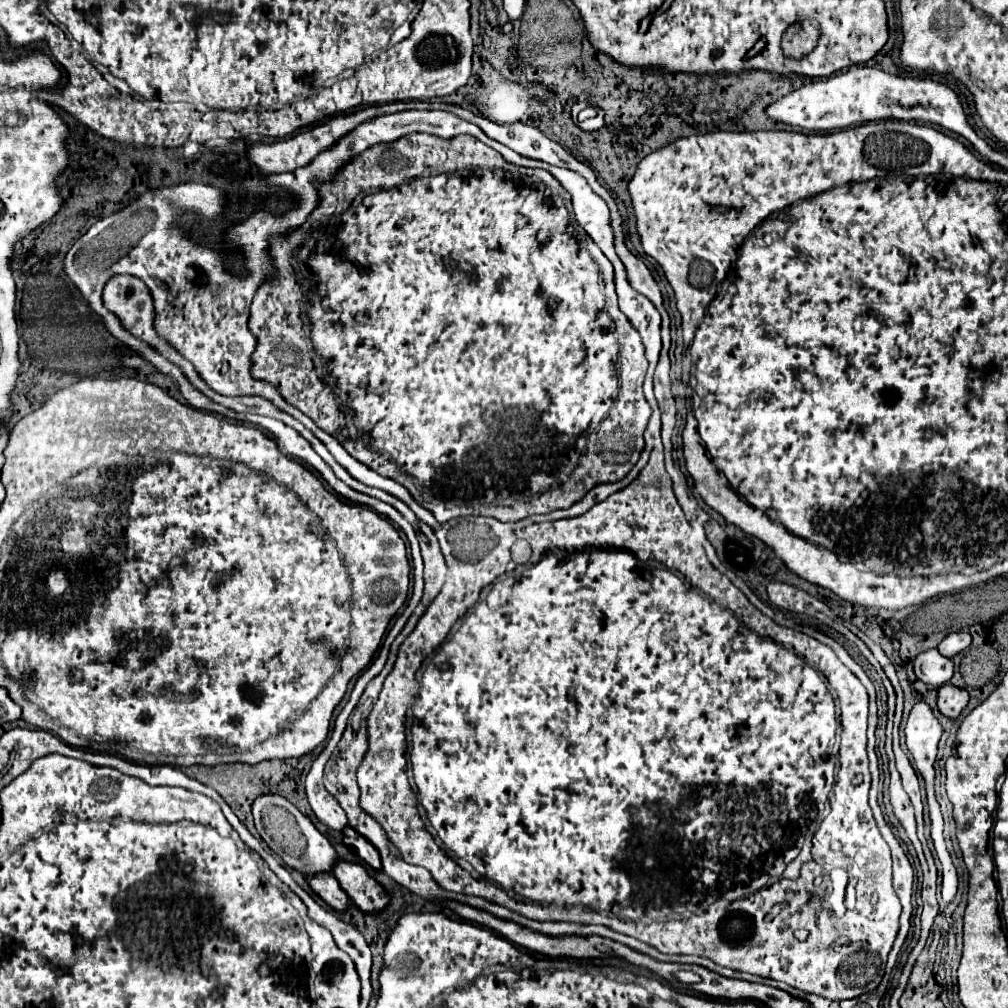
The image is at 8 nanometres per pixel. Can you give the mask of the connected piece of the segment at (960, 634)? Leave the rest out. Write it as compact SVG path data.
M956 631L956 633L950 633L942 639L942 643L938 645L938 651L944 655L944 657L954 657L958 655L960 651L964 651L966 647L970 647L972 643L972 637L970 633L966 631Z

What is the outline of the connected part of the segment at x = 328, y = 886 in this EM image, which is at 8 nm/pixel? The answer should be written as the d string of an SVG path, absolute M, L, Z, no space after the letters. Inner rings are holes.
M316 875L308 879L310 887L314 889L314 893L326 901L334 911L346 911L350 907L350 899L348 895L342 891L340 883L332 877L332 875Z

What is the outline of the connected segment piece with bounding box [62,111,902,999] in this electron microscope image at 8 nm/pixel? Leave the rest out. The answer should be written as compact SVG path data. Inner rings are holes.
M400 111L400 113L392 113L392 115L382 115L382 117L376 117L376 119L370 119L370 121L366 121L366 123L362 123L362 125L360 125L360 127L356 127L356 129L354 129L354 131L352 131L352 133L348 133L348 135L346 135L346 137L344 137L344 139L340 139L340 143L336 143L336 145L334 145L334 147L332 147L332 149L328 149L328 151L324 151L324 153L320 153L320 155L318 155L318 157L316 157L316 159L314 159L314 161L312 161L312 163L308 163L308 165L306 165L306 167L298 167L298 169L296 169L296 171L292 171L292 173L280 173L280 175L268 175L268 177L266 177L266 183L268 183L268 187L272 187L272 189L274 189L274 193L280 193L280 191L290 191L290 193L292 193L292 195L298 195L298 197L300 197L300 199L298 199L298 203L296 203L296 207L294 207L294 211L286 211L286 215L282 215L282 217L278 217L278 215L274 215L274 213L270 213L270 211L268 211L268 209L264 209L264 211L254 211L254 213L252 213L252 215L250 215L250 217L248 217L248 219L246 219L246 221L244 221L244 223L240 223L240 225L234 225L234 227L226 227L226 229L224 229L224 231L222 231L222 235L224 235L224 237L226 237L226 239L228 239L228 241L230 241L230 243L236 243L236 245L238 245L238 247L240 247L240 251L242 251L242 255L244 255L244 257L246 257L246 269L248 269L248 271L250 271L250 273L226 273L226 271L224 271L224 261L222 261L222 255L220 255L220 253L218 253L218 251L214 251L214 249L204 249L204 247L198 247L198 245L194 245L194 243L192 243L192 241L190 241L190 239L188 239L188 233L186 233L186 229L182 229L182 227L180 227L180 225L178 225L178 221L180 221L180 217L182 217L182 215L184 215L184 213L196 213L196 215L198 215L198 217L202 217L202 219L204 219L204 221L214 221L214 219L220 219L220 217L222 217L222 213L224 213L224 205L226 205L226 197L224 197L224 193L222 193L222 191L220 191L220 189L214 189L214 187L208 187L208 185L200 185L200 183L182 183L182 185L176 185L176 187L170 187L170 189L158 189L158 191L154 191L154 193L146 193L146 195L142 195L142 197L140 197L140 199L136 199L136 201L134 201L134 203L130 203L130 205L128 205L128 207L124 207L124 209L122 209L122 211L118 211L118 213L114 213L114 215L110 215L110 217L106 217L106 219L100 219L100 221L98 221L98 223L94 223L94 225L92 225L92 227L90 227L90 229L88 229L88 233L84 233L84 235L82 235L82 237L80 237L80 239L78 239L78 241L76 241L76 243L74 243L74 245L72 245L72 247L70 247L70 251L68 251L68 253L66 253L66 259L64 259L64 267L62 267L62 269L64 269L64 273L66 273L66 275L68 275L68 279L70 279L70 281L72 281L72 283L74 283L74 287L76 287L76 289L78 289L78 291L80 291L80 295L82 295L82 299L84 299L84 301L86 301L86 303L88 303L88 307L90 307L90 309L92 309L92 313L94 313L94 315L96 315L96 317L98 317L98 319L100 319L100 321L106 321L106 319L110 319L110 315L104 315L104 307L102 307L102 289L104 289L104 285L106 285L106 281L108 281L108 279L110 279L110 277L112 277L112 275L124 275L124 273L128 273L128 275L132 275L132 277L138 277L138 279L140 279L140 281L144 281L144 275L152 275L152 273L154 273L154 271L156 271L156 269L152 269L152 267L150 267L150 261L148 261L148 259L146 259L146 255L148 255L148 247L158 247L158 245L156 245L156 243L162 243L162 249L164 249L164 239L170 239L170 241L168 241L168 243L170 243L170 245L192 245L192 249L196 249L196 261L198 261L198 263L196 263L196 269L198 269L198 271L206 271L206 273L210 273L210 275L208 275L208 279L202 279L202 281L204 281L204 283L202 283L202 287L204 287L204 285L206 285L206 287L204 287L204 339L172 339L172 343L170 343L170 345L172 345L172 347L174 347L174 349L176 349L176 351L178 351L178 353L180 353L180 355L182 355L182 357L186 357L186 359L188 359L188 361L190 361L190 363L192 363L192 365L194 365L194 369L196 369L196 371L198 371L198 375L200 375L200 377L202 377L202 379L216 379L216 375L236 375L236 379L244 379L244 387L252 387L252 391L256 391L256 395L260 395L260 397L266 397L266 399L270 399L270 401L272 401L272 403L274 403L274 405L276 405L276 407L278 407L278 409L282 409L282 411L286 411L286 413L290 413L290 415L292 415L292 417L294 417L294 419L298 419L298 421L300 421L300 423L302 423L302 425L304 425L304 427L308 427L308 425L310 425L310 423L312 423L312 421L310 421L310 419L308 419L308 417L306 417L306 415L304 415L304 413L302 413L302 411L300 411L300 409L296 409L296 407L294 407L294 405L290 405L290 403L286 403L286 401L284 401L284 399L282 399L282 395L280 395L280 391L278 391L278 389L276 389L276 387L274 387L274 385L272 385L272 383L266 383L266 381L260 381L260 379L256 379L256 383L248 383L248 375L252 375L252 373L250 373L250 367L252 367L252 351L254 351L254 349L256 349L256 337L254 337L254 335L252 335L252 333L250 333L250 329L248 329L248 311L250 311L250 303L252 303L252 297L254 297L254 293L256 293L256 291L258 291L258 287L260 287L260 283L266 283L266 281L268 281L268 279L272 279L272 277L274 277L274 275L276 275L276 265L274 265L274 263L272 263L272 257L268 257L268 243L270 243L270 237L272 237L272 235L290 235L290 233L292 233L292 231L296 231L296 227L302 227L302 223L304 223L304 221L306 221L306 219L308 219L308 215L310 215L310 213L312 213L312 211L314 211L314 209L316 209L316 203L320 203L320 199L318 199L318 191L316 191L316 187L314 187L314 181L330 181L330 179L334 179L334 177L336 177L336 175L338 175L338 173L340 173L340 167L344 167L344 163L348 163L348 161L350 161L350 159L354 159L354 157L356 157L356 155L360 155L360 153L364 153L364 151L366 151L366 149L370 149L370 147L374 147L374 145L378 145L378 143L392 143L392 141L396 141L396 139L400 139L400 137L404 137L404 135L410 135L410 133L430 133L430 135L436 135L436 137L442 137L442 139L452 139L452 137L458 137L458 135L472 135L472 137L476 137L476 139L478 139L478 141L482 141L482 143L486 143L486 145L488 145L488 147L492 147L492 149L496 149L496 151L498 151L498 153L500 153L500 155L502 155L502 157L504 157L504 159L506 159L506 161L508 161L508 163L514 163L514 165L520 165L520 167L540 167L540 169L546 169L546 171L550 171L550 173L552 173L552 175L554 175L554 177L556 177L556 179L558 179L558 181L560 181L560 185L562 185L562 187L564 187L564 189L566 189L566 191L568 191L568 193L570 193L570 195L572 195L572 205L574 205L574 217L576 217L576 221L578 221L578 225L580 225L580 227L582 227L582 229L584 229L584 231L586 231L586 233L588 233L588 235L590 235L590 239L592 239L592 241L594 241L594 243L596 243L596 245L598 245L598 247L600 247L600 251L602 251L602 253L604 253L604 255L606 255L606 257L608 257L608 259L610 259L610 261L612 261L612 265L614 265L614 273L616 273L616 293L618 293L618 301L620 301L620 311L622 311L622 313L624 313L624 315L626 315L626 317L628 317L628 321L630 321L630 323L632 323L632 327L634 327L634 329L636 329L636 331L638 331L638 333L640 333L640 337L642 337L642 343L644 343L644 347L646 347L646 359L648 359L648 363L650 363L650 365L648 365L648 373L646 373L646 381L644 381L644 395L646 395L646 401L648 401L648 403L650 403L650 407L652 407L652 417L650 417L650 423L648 423L648 425L647 425L647 427L646 427L646 429L648 429L648 427L660 427L660 437L658 437L658 439L656 439L656 441L654 441L654 449L652 449L652 455L650 455L650 461L648 461L648 465L646 465L646 467L644 467L644 469L642 469L642 471L640 471L640 475L638 475L638 477L636 477L636 481L634 481L634 483L632 483L632 485L628 485L628 487L624 487L624 489L620 489L620 491L618 491L618 493L614 493L614 495L612 495L612 497L608 497L608 499L606 499L606 501L600 501L600 503L598 503L598 505L594 505L594 507L592 507L592 509L588 509L588 511L586 511L586 513L584 513L584 515L580 515L580 517L574 517L574 519L560 519L560 521L540 521L540 519L532 519L532 517L534 517L534 515L531 515L531 516L530 516L530 517L527 517L527 518L524 518L524 520L521 520L521 521L518 521L518 522L516 522L516 523L512 523L512 524L511 524L511 522L505 522L505 523L503 523L503 522L502 522L502 521L498 521L498 519L494 519L494 517L470 517L470 519L458 519L458 545L450 545L450 543L448 543L448 529L446 529L446 527L444 527L444 525L440 525L440 523L438 523L438 521L436 521L436 519L434 519L434 515L432 515L432 513L430 513L430 511L428 511L428 509L424 509L424 507L420 507L420 505L418 505L418 503L416 503L416 501L414 501L414 499L412 499L412 495L410 495L410 493L408 493L408 489L406 489L406 487L404 487L404 485L400 485L400 483L396 483L396 481L392 481L392 479L388 479L388 477L382 477L382 475L378 475L378 473L376 473L376 471L372 471L372 469L370 469L370 471L368 471L368 475L364 475L364 479L368 479L368 485L372 485L372 487L378 487L378 489L384 489L384 491L388 491L388 493L390 493L390 495L396 495L396 497L398 497L398 499L402 499L402 501L404 501L404 503L406 503L406 505L408 505L408 507L410 507L410 509L412 509L412 511L414 511L414 513L416 513L416 517L418 517L418 519L420 519L420 521L424 521L424 523L426 523L426 525L430 525L430 527L432 527L432 529L434 529L434 533L436 533L436 535L438 535L438 543L440 543L440 549L442 549L442 555L444 555L444 559L446 559L446 565L448 565L448 579L446 579L446 583L444 583L444 587L442 587L442 591L440 591L440 595L436 595L436 599L434 599L434 601L432 601L432 603L430 603L430 605L428 605L428 609L426 609L426 611L424 611L424 615L422 615L422 623L424 623L424 621L426 621L426 623L428 623L428 625L430 625L430 627L424 627L424 629L430 629L430 631L428 631L428 633L434 633L434 635L428 635L428 639L424 639L424 647L408 647L408 639L404 639L404 643L402 643L402 645L400 645L400 651L398 651L398 659L396 659L396 665L394 665L394 669L392 669L392 673L390 673L390 675L388 675L388 677L386 677L386 681L384 681L384 687L382 687L382 691L380 691L380 697L378 697L378 703L376 703L376 705L374 705L374 707L372 707L372 713L370 713L370 715L368 715L368 751L366 751L366 755L364 755L364 759L362 759L362 763L360 763L360 767L358 767L358 769L356 769L356 781L358 781L358 787L360 787L360 807L364 807L364 811L366 811L366 813L368 813L368 815L372 815L372 819L376 819L376 821L378 821L378 823L380 823L380 827L382 827L382 829L384 829L384 833L386 833L386 835L388 835L388 839L390 839L390 841L392 841L392 845L394 845L394 847L396 847L396 849L398 849L398 851L400 851L400 855L402 855L402 859L404 859L404 861L406 861L406 863L410 863L410 865L420 865L420 867L424 867L424 869L428 869L428 871L430 871L430 873L432 873L432 879L434 879L434 881L436 881L436 883L438 883L438 885L440 885L440 887L442 887L442 889L446 889L446 891L454 891L454 893L466 893L466 895L476 895L476 897L482 897L482 899L486 899L486 901L492 901L492 903L498 903L498 905L504 905L504 907L508 907L508 909L510 909L510 911L514 911L514 913L518 913L518 915L522 915L522 917L528 917L528 919L536 919L536 921L572 921L572 923L586 923L586 925L592 925L592 915L600 915L600 913L598 913L598 911L612 911L612 913L614 913L614 915L612 915L612 917L614 917L614 921L612 921L612 929L616 929L616 931L620 931L620 933L624 933L624 935L630 935L630 937L636 937L636 939L640 939L640 941L644 941L644 943L648 943L648 945L652 945L652 947L656 947L656 949L658 949L658 951L662 951L662 953L672 953L672 955L700 955L700 957L708 957L708 959L712 959L712 961L714 961L714 963L718 963L718 965L722 965L722 967L730 967L730 969L738 969L738 971L746 971L746 973L754 973L754 975L762 975L762 977L770 977L770 979L776 979L776 981L784 981L784 983L788 983L788 985L792 985L792 987L796 987L796 989L802 989L802 991L808 991L808 993L816 993L816 995L822 995L822 997L828 997L828 999L854 999L854 997L860 997L860 995L862 995L862 993L870 993L870 991L874 991L874 989L876 989L876 987L878 987L878 985L880 985L880 981L882 981L882 975L884 975L884 967L886 967L886 959L888 959L888 953L890 953L890 949L892 949L892 945L894 945L894 939L896 939L896 935L898 935L898 927L900 927L900 925L898 925L898 919L900 919L900 911L902 911L902 907L900 907L900 901L898 901L898 897L896 897L896 893L894 893L894 889L892 889L892 859L890 859L890 847L888 847L888 843L886 843L886 841L884 841L884 839L882 839L882 835L880 835L880 831L878 831L878 827L876 827L876 821L874 821L874 817L873 817L873 814L872 814L872 810L871 810L871 808L870 808L870 805L868 805L868 789L870 789L870 771L868 771L868 754L867 754L867 724L868 724L868 695L867 695L867 692L866 692L866 689L864 689L864 685L862 685L862 683L860 683L860 679L858 679L858 677L856 677L856 675L854 675L854 673L852 673L852 671L850 671L850 669L848 669L848 667L844 667L844 663L842 663L842 661L840 661L840 659L838 659L838 657L836 657L836 653L834 653L834 651L832 651L832 649L830 649L830 647L828 647L828 645L824 645L824 643L820 643L820 641L816 641L816 639L812 639L812 637L810 637L810 635L806 635L806 633L800 633L800 631L794 631L794 629L788 629L788 627L782 627L782 625L778 625L778 623L776 623L776 621L772 621L772 619L768 619L768 617L766 617L766 615L762 615L762 613L760 613L760 611L758 611L758 609L756 609L756 607L752 607L752 603L750 603L750 601L748 601L748 599L746 599L746 595L744 595L744 593L742 593L742 591L740 591L740 589L738 589L738 587L736 587L736 585L732 585L732 581L730 581L730 579L728 579L728 577L726 577L726 575L720 575L720 573L718 573L718 571L716 571L716 569L714 569L714 567L712 567L712 565L710 565L710 563L708 563L708 557L706 557L706 555L704 555L704 547L702 547L702 545L700 545L700 543L698 543L698 541L696 541L696 537L694 537L694 533L692 533L692 527L684 527L684 523L686 523L686 517L684 517L684 511L682 511L682 508L681 508L681 507L680 507L680 505L678 505L678 501L677 501L677 499L676 499L676 497L674 497L674 491L672 491L672 481L670 481L670 477L668 477L668 473L666 473L666 469L664 469L664 447L663 447L663 443L662 443L662 440L661 440L661 411L660 411L660 409L659 409L659 407L658 407L658 404L657 404L657 401L656 401L656 399L654 399L654 391L652 391L652 375L654 375L654 367L656 367L656 363L658 363L658 355L660 355L660 313L658 313L658 311L656 311L656 307L654 307L654 305L652 305L652 303L650 303L650 301L648 301L648 299L646 299L646 297L644 297L644 295L640 295L640 293L638 293L638 291L634 291L634 289L632 289L632 285L630 285L630 283L628 283L628 281L626 281L626 271L624 271L624 265L622 265L622 261L620 261L620 259L618 259L618 255L616 255L616 251L614 251L614 243L612 243L612 227L610 227L610 219L608 219L608 207L606 207L606 203L604 203L604 201L602 201L602 199L600 199L600 197L598 197L598 195L596 195L596 193L594 193L594 191L592 191L592 189L590 189L590 185L588 185L588 183L586 183L586 179L582 179L582 175L578 175L578 173L574 173L574 171L570 171L570 169L560 169L560 167L554 167L554 165L548 165L548 163L542 163L542 161L536 161L536 159L528 159L528 157L522 157L522 155L518 155L518 153L514 153L514 151L512 151L512 149L508 149L508 147L506 147L506 145L502 145L502 143L498 143L498 141L492 141L492 139L490 139L490 137L486 137L486 133L484 133L484 131L482 131L482 129L480 129L480 127L476 127L476 125L472 125L472 123L468 123L468 121L462 121L462 119L458 119L458 117L456 117L456 115L452 115L452 113L448 113L448 111ZM236 299L244 299L244 303L246 303L246 307L244 307L244 311L242 311L242 313L238 313L238 311L236 311L236 309L234 309L234 303L236 303ZM524 537L526 537L526 541L528 541L528 543L530 543L530 547L531 547L531 549L532 549L532 559L530 559L530 563L536 563L536 561L538 561L538 559L540 559L540 557L542 557L542 555L544 555L544 553L546 553L546 551L550 551L550 549L554 549L554 547L558 547L558 549L566 549L566 551L574 551L574 553L566 553L566 555L564 555L564 557L560 557L560 555L554 555L554 553L546 553L546 555L544 555L544 557L542 557L542 559L540 559L540 561L538 561L538 563L536 563L536 565L530 565L530 567L518 567L518 569L514 569L514 571L512 571L512 569L508 569L508 567L502 567L502 565L504 565L504 562L512 562L512 556L511 556L511 551L510 551L510 547L511 547L511 546L512 546L512 542L513 542L513 541L522 541L522 539L524 539ZM640 559L642 559L642 561L648 561L648 563L652 563L652 565L656 565L656 563L660 563L660 565L664 565L664 567L666 567L666 569L658 569L658 567L650 567L650 565L648 565L648 563L642 563L642 561L640 561ZM672 571L680 571L680 573L682 573L682 575L684 575L684 577L686 577L686 579L688 579L688 581L690 581L690 583L692 583L692 585L696 585L696 587L698 587L698 589L700 589L700 591L704 591L704 593L706 593L706 595L710 595L710 597L712 597L712 599L716 599L716 603L714 603L714 601L710 601L710 599L708 599L708 597L706 597L706 595L702 595L702 593L700 593L700 591L698 591L698 589L694 589L694 587L692 587L692 585L688 585L688 583L684 583L684 581L682 581L682 579L680 579L680 577L676 577L676 575L674 575L674 573L672 573ZM488 583L494 583L494 585L492 585L492 589L490 589L490 593L488 593L488 595L486 595L486 597L484 597L484 599L482 599L482 601L480 601L480 603L478 603L478 605L476 605L476 607L474 607L474 609L470 609L470 611L466 611L466 609L468 609L468 607L470 607L470 605L474 605L474 603L476 603L476 599L478 599L478 595L480 595L480 591L482 591L482 587L486 587L486 585L488 585ZM458 617L462 617L462 621L460 621L460 627L458 627L458 629L456 629L456 631L454 631L454 633L452 633L452 635L450 635L450 637L448 637L448 633L450 633L450 629L452 629L452 625L454 625L454 623L456 623L456 619L458 619ZM744 623L750 623L750 627L752 627L752 629L754 629L754 631L760 631L760 635L768 635L768 637L770 637L770 639L768 639L768 637L760 637L760 635L756 635L756 633L754 633L754 631L752 631L752 629L748 629L748 627L746 627L746 625L744 625ZM426 657L430 657L430 659L428 659L428 661L426 661L426 667L424 667L424 673L422 673L422 681L420 681L420 691L418 691L418 699L416 699L416 679L414 679L414 675L416 675L416 671L418 671L418 669L420 669L420 665L422 665L422 661L424 661L424 659L426 659ZM816 669L818 669L818 671L824 671L824 677L826 677L826 679L828 679L828 681L830 681L830 683L832 683L832 687L834 687L834 689L836 689L836 691L838 691L838 697L840 697L840 725L841 725L841 729L842 729L842 732L841 732L841 736L840 736L840 737L841 737L841 742L840 742L840 773L838 773L838 781L836 781L836 785L834 785L834 763L832 763L832 755L830 755L830 753L832 753L832 745L834 745L834 735L836 735L836 725L838 725L838 723L836 723L836 709L834 709L834 699L832 699L832 695L830 695L830 693L828 693L828 687L826 687L826 683L824 683L824 679L822 679L822 677L820 677L820 673L818 673L818 675L816 675ZM408 707L412 707L412 713L414 713L414 725L412 725L412 729L410 729L410 731L412 731L412 747L410 747L410 755L408 755L408 757L410 757L410 763L412 763L412 775L414 775L414 783L416 783L416 787L418 787L418 793L416 793L416 795L414 795L414 791L412 791L412 789L410 789L410 785L408 785L408 775L406 775L406 735L404 735L404 715L406 715L406 709L408 709ZM748 751L750 751L750 753L752 753L752 757L748 757L748 755L746 755L746 761L744 761L744 755L742 755L742 757L740 757L740 753L748 753ZM832 787L834 787L834 797L832 797L832 811L830 811L830 815L828 815L828 817L825 817L825 818L824 818L824 819L823 819L823 821L822 821L822 822L821 822L821 825L820 825L820 828L819 828L819 829L818 829L818 831L817 831L817 832L816 832L816 827L818 827L818 815L824 815L824 811L826 811L826 803L828 803L828 795L830 795L830 791L832 791ZM416 797L418 797L418 803L420 803L420 805L422 805L422 807L424 807L424 809L426 809L426 815L428 815L428 821L430 821L430 825L432 825L432 827L434 827L434 829L436 829L436 833L438 833L438 837L440 837L440 841L442 841L442 843L444 843L444 847L446 847L446 849L450 849L450 851L452 851L452 853L454 853L454 855L456 855L456 857L460 857L460 859L464 859L464 861L468 861L468 863L470 863L470 865L472 865L472 867L474 867L474 869L476 869L476 871L478 871L478 873L480 873L480 877L482 877L482 879L488 879L488 881L494 881L494 883L496 883L496 885L500 885L500 887L502 887L502 889L500 889L500 887L496 887L496 885L488 885L488 883L486 883L486 881L482 881L482 879L474 879L474 877L472 877L472 875L470 875L470 873L468 873L468 871L464 871L464 869L460 869L460 867L458 867L458 863L456 863L456 861L452 861L452 859L450 859L450 857L448 857L448 855L446 855L446 853L444 853L444 851L442 851L442 849L440 849L440 847L438 847L438 845L436 845L436 843L434 843L434 839L432 839L432 835L430 835L430 833L428 833L428 831L426 831L426 827L424 827L424 821L422 821L422 819L420 819L420 815L418 815L418 809L416 809ZM812 835L814 835L814 837L813 837L813 840L812 840L812 849L811 849L811 854L812 854L812 858L811 858L811 859L810 859L810 860L809 860L809 861L808 861L808 862L806 862L806 863L804 863L804 864L803 864L803 865L802 865L802 867L801 867L801 869L800 869L800 875L799 875L799 877L798 877L798 878L797 878L797 879L795 879L795 880L791 880L791 879L781 879L781 880L780 880L780 881L778 881L778 882L777 882L777 883L775 883L775 884L773 884L773 885L771 885L771 886L770 886L770 887L767 887L767 888L763 888L763 889L762 889L762 887L766 887L766 883L768 883L768 881L770 881L770 879L772 879L772 877L780 877L780 875L782 875L782 871L784 871L784 869L786 869L786 865L788 865L788 863L790 863L790 861L794 861L794 859L796 859L796 857L798 857L798 853L800 853L800 849L802 849L802 845L804 845L804 841L806 841L806 839L812 839ZM834 839L838 839L838 841L840 841L840 843L842 843L842 851L840 851L840 853L832 853L832 849L830 849L830 843L832 843L832 841L834 841ZM692 863L696 863L696 891L692 891ZM822 863L824 863L824 865L830 865L830 867L842 867L842 869L846 869L846 871L848 871L848 875L850 875L850 877L851 877L851 878L850 878L850 879L855 879L855 880L856 880L856 893L858 893L858 901L856 901L856 909L854 909L854 911L846 911L846 915L844 915L844 917L840 917L840 919L838 919L838 917L837 917L837 916L835 916L835 914L834 914L834 912L833 912L833 911L831 911L831 912L826 912L826 911L825 911L825 913L819 913L819 912L821 912L821 911L822 911L822 912L823 912L823 908L822 908L822 904L821 904L821 903L820 903L820 902L818 902L818 901L808 901L808 902L807 902L807 903L805 903L805 904L803 904L803 905L801 905L801 906L799 906L799 898L803 898L803 897L804 897L804 898L810 898L810 897L811 897L811 894L813 894L813 893L814 893L814 892L816 892L816 891L819 891L819 892L821 892L821 893L824 893L824 894L827 894L827 893L829 893L829 892L830 892L830 891L831 891L831 889L830 889L830 888L829 888L829 887L828 887L828 888L824 888L824 887L823 887L823 886L822 886L822 885L821 885L821 886L820 886L820 887L818 887L818 888L816 888L816 887L815 887L815 885L814 885L814 879L815 879L815 878L816 878L816 876L823 876L823 875L824 875L824 872L823 872L823 869L822 869L822 867L821 867L821 865L822 865ZM506 891L514 891L514 893L516 893L516 895L520 895L520 897L524 897L524 899L528 899L528 901L538 901L538 903L552 903L552 905L554 905L554 907L544 907L544 905L542 905L542 907L540 907L540 905L536 905L536 903L522 903L522 901L514 901L514 899L510 899L510 897L508 897L508 895L506 895ZM778 903L785 903L785 904L786 904L786 906L785 906L785 907L782 907L782 910L781 910L781 911L780 911L780 913L778 913L778 915L777 915L777 917L774 917L774 918L773 918L773 919L771 919L771 920L767 920L767 919L764 919L764 917L766 917L766 916L767 916L767 915L768 915L768 913L769 913L769 912L770 912L770 911L771 911L771 909L772 909L772 908L773 908L773 906L774 906L774 905L776 905L776 904L778 904ZM797 929L808 929L808 931L810 931L810 935L808 935L808 937L806 937L806 939L804 939L804 941L798 941L798 939L796 939L796 937L794 937L794 931L796 931L796 930L797 930Z

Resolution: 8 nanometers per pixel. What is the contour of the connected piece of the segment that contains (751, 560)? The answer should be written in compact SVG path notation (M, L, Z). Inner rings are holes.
M710 511L710 517L706 521L706 537L708 541L714 545L718 559L724 563L724 567L728 567L730 571L734 571L738 577L742 577L746 581L746 585L752 591L762 591L772 579L776 581L784 581L784 573L788 571L786 565L774 555L772 547L768 547L766 543L762 543L758 537L748 535L746 531L742 531L740 527L728 523L720 513Z

